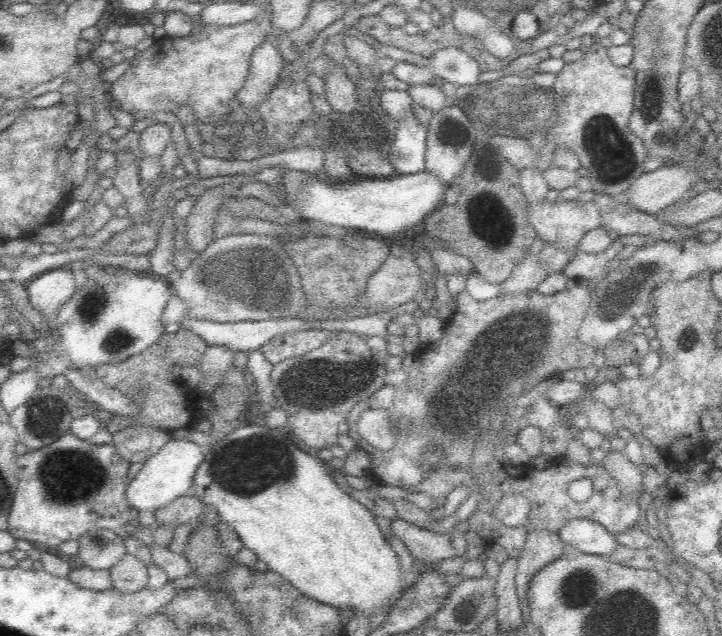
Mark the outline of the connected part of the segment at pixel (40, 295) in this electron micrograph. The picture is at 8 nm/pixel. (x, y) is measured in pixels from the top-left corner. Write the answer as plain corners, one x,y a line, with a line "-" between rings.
70,268
40,274
27,286
29,302
44,314
58,314
58,308
77,290

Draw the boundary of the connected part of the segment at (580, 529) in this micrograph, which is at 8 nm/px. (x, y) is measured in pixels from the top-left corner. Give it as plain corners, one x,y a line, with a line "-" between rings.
590,519
570,520
560,529
559,537
579,554
608,556
618,546
615,535

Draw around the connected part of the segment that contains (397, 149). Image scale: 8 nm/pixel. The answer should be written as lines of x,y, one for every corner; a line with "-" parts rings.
413,111
408,118
396,121
396,130
392,136
391,146
389,148
389,159
394,170
399,175
411,175
424,169
426,161
424,160
426,150
427,128
415,117
416,111

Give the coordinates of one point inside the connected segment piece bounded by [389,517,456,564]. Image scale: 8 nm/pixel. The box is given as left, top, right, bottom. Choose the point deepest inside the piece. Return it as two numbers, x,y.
422,543

